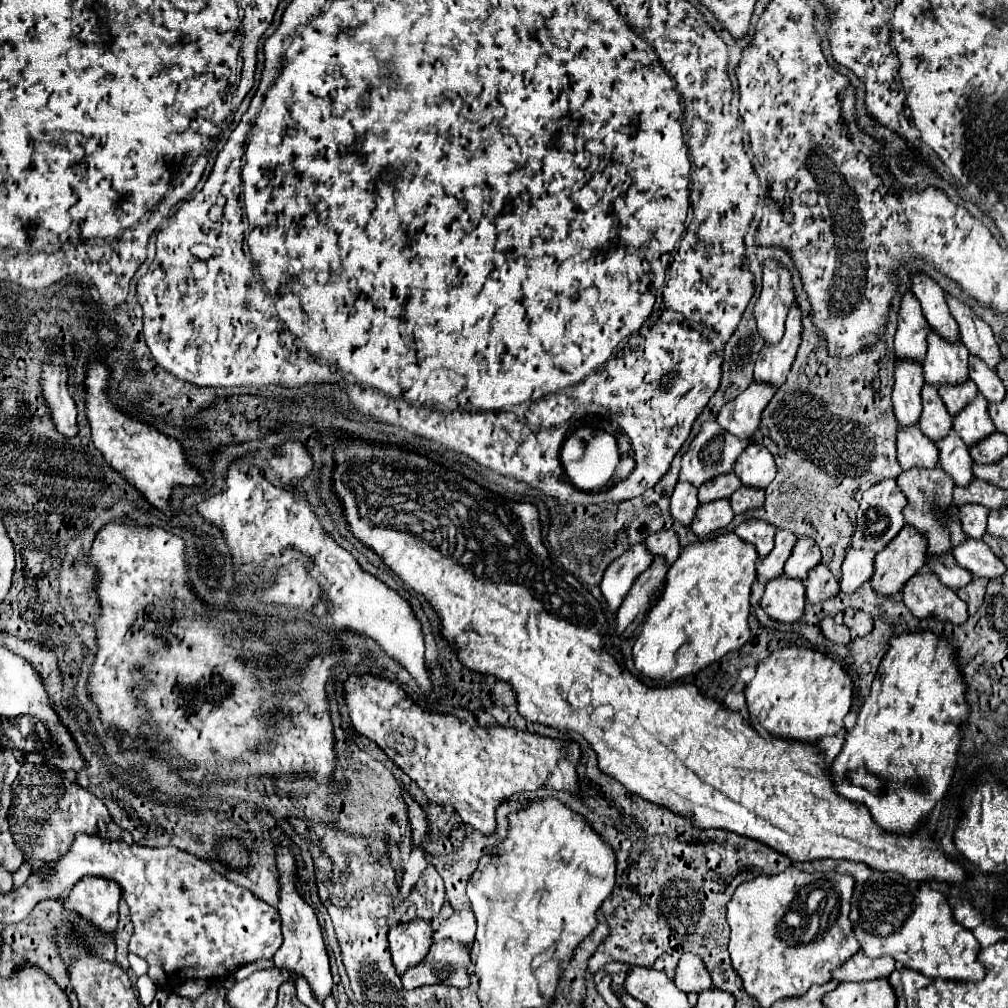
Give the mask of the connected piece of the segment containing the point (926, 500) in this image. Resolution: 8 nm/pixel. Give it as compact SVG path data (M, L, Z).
M936 465L934 469L910 469L910 471L902 471L900 477L896 479L896 483L902 489L902 493L906 493L906 497L908 497L908 505L904 509L906 523L910 523L918 531L926 533L928 553L930 555L938 555L942 551L952 549L948 531L942 527L942 523L936 519L936 513L934 513L934 509L946 509L952 503L952 489L954 489L952 477L940 465Z

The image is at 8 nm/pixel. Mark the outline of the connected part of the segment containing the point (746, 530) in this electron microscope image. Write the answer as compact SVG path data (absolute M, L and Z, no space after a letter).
M748 519L736 527L738 537L752 543L760 559L766 557L774 547L774 531L776 529L772 525L766 525L766 521L760 521L760 519Z

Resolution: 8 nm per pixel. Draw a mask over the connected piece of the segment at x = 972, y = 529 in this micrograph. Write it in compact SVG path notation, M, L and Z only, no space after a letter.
M962 505L960 507L962 529L972 539L982 539L982 535L986 533L986 519L988 519L988 509L982 505Z

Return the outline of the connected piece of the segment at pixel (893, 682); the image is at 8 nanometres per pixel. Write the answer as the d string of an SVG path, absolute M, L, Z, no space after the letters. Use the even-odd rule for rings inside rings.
M930 631L906 635L902 633L898 637L892 637L890 649L882 659L884 661L880 661L878 665L870 695L858 713L858 721L854 729L846 733L846 743L832 763L832 777L836 791L850 801L864 803L882 829L892 829L894 833L912 833L920 827L924 819L928 819L930 811L934 809L938 799L944 797L952 781L962 739L960 725L964 725L970 715L970 707L966 701L966 681L960 675L954 645ZM860 761L870 773L888 779L884 795L872 795L862 787L854 787L846 781L844 773L860 767Z

